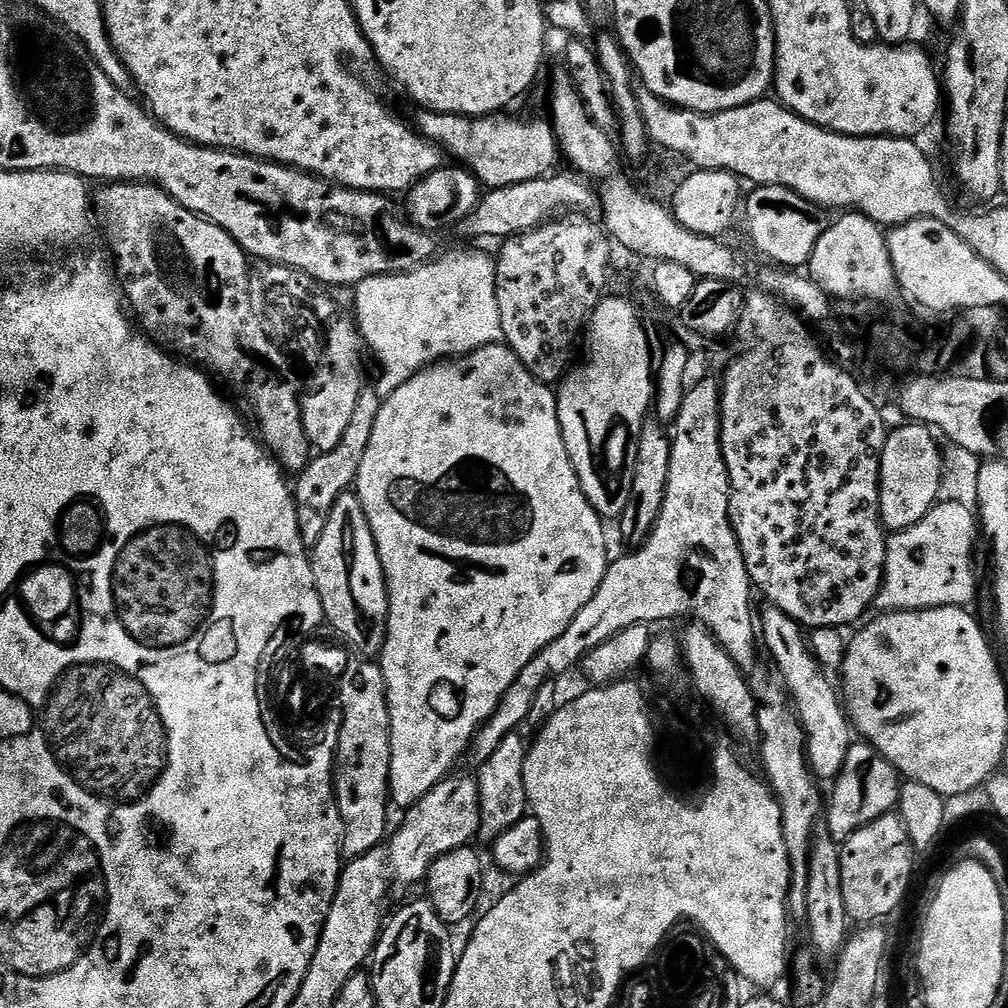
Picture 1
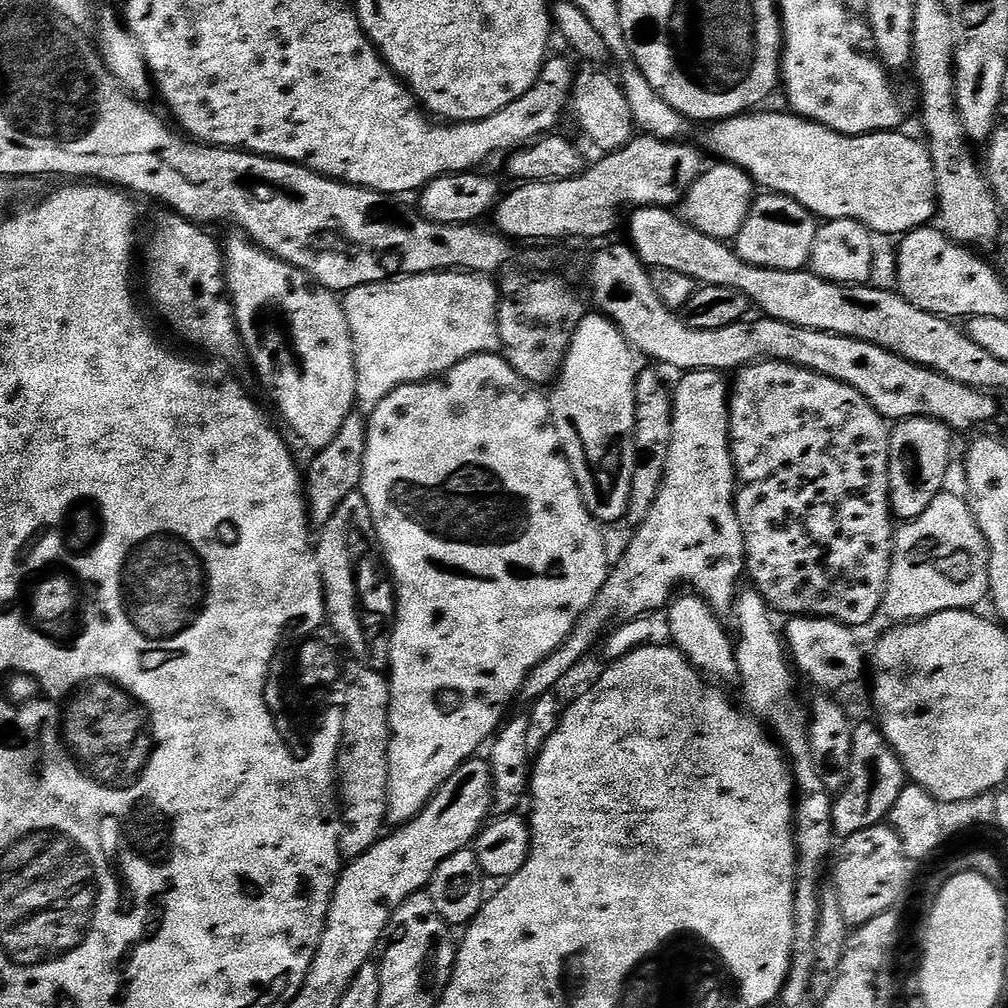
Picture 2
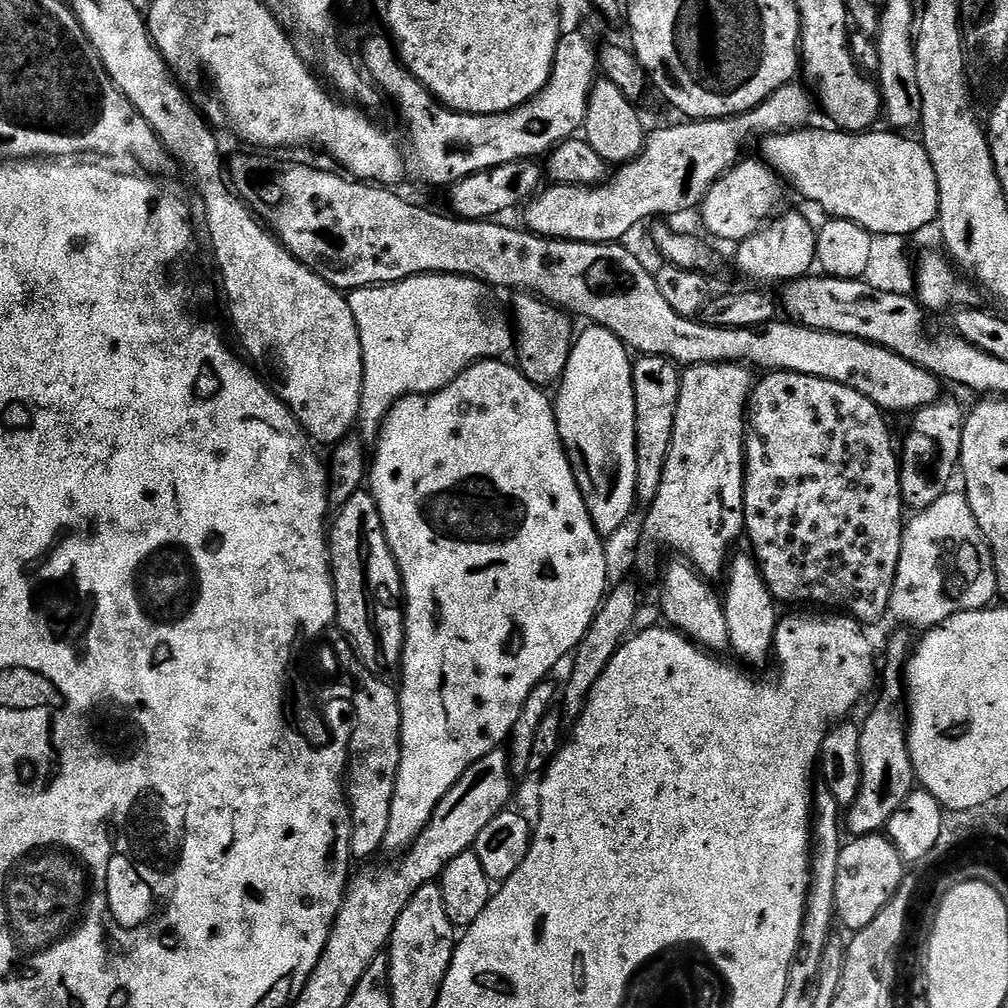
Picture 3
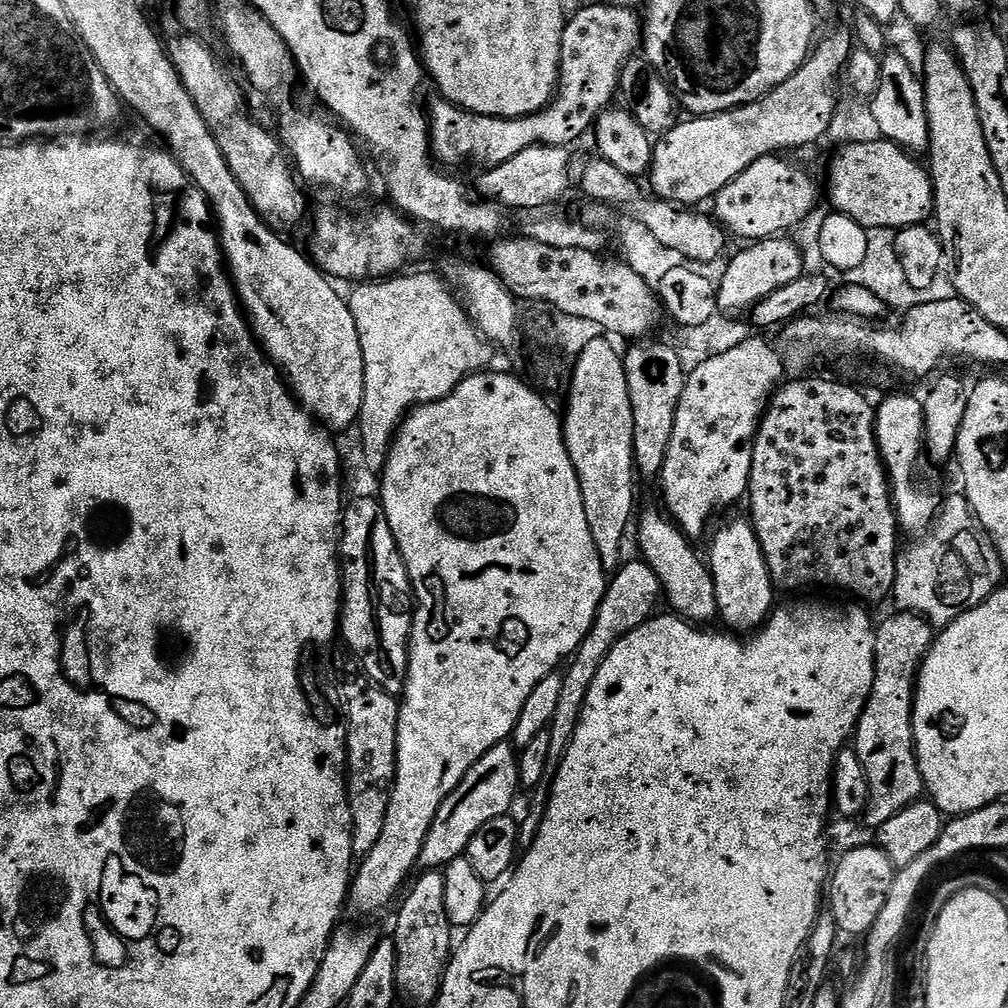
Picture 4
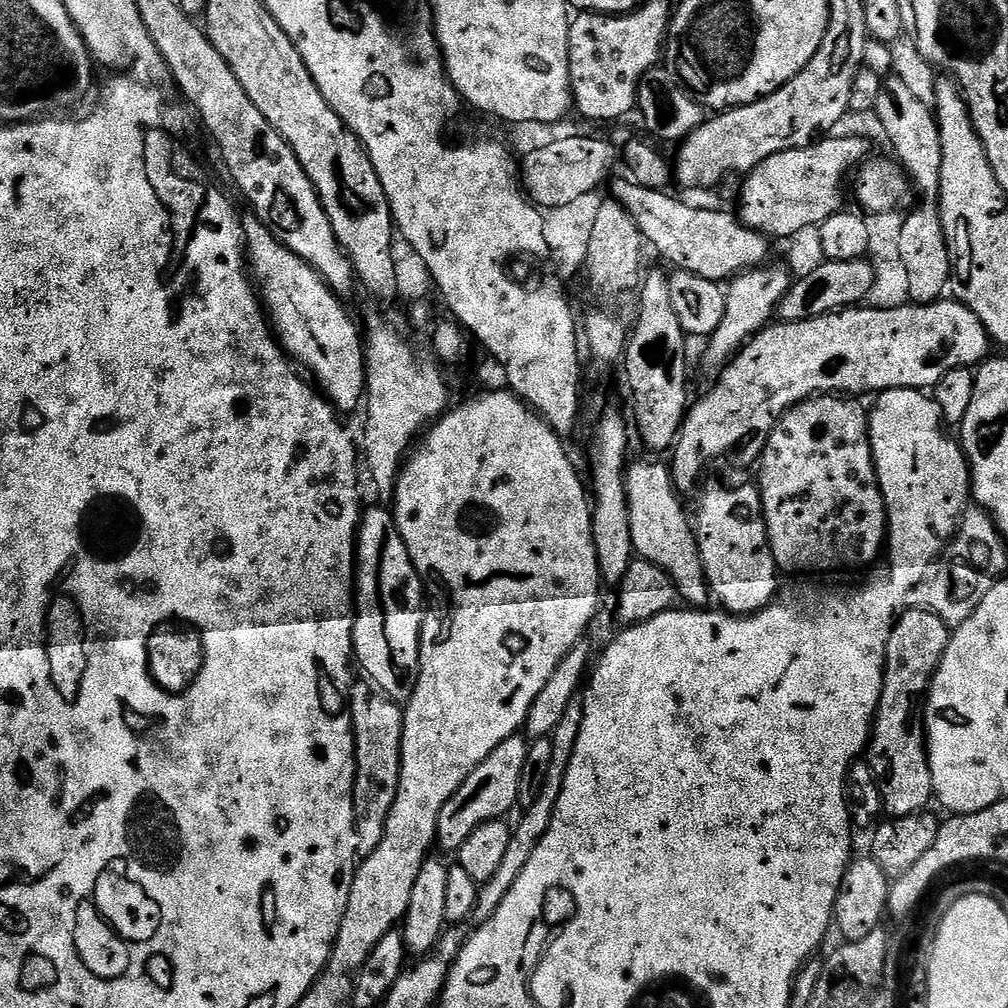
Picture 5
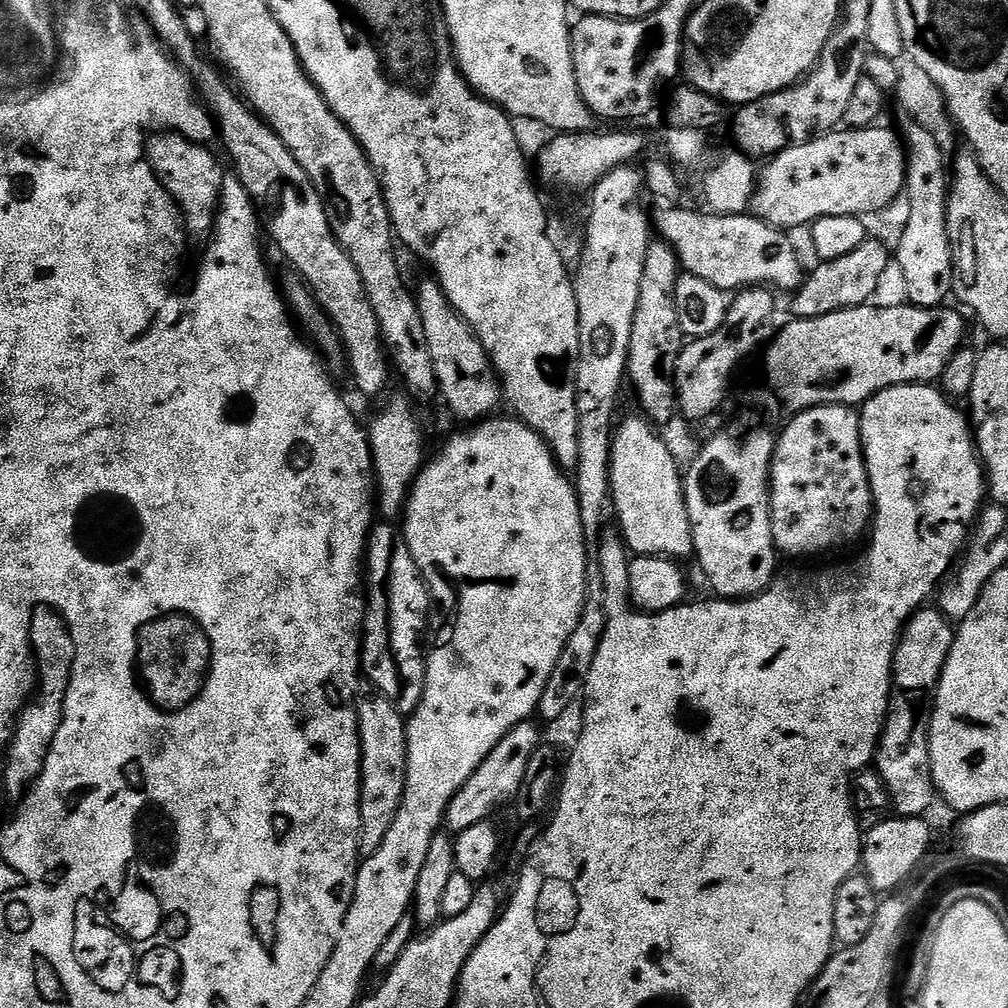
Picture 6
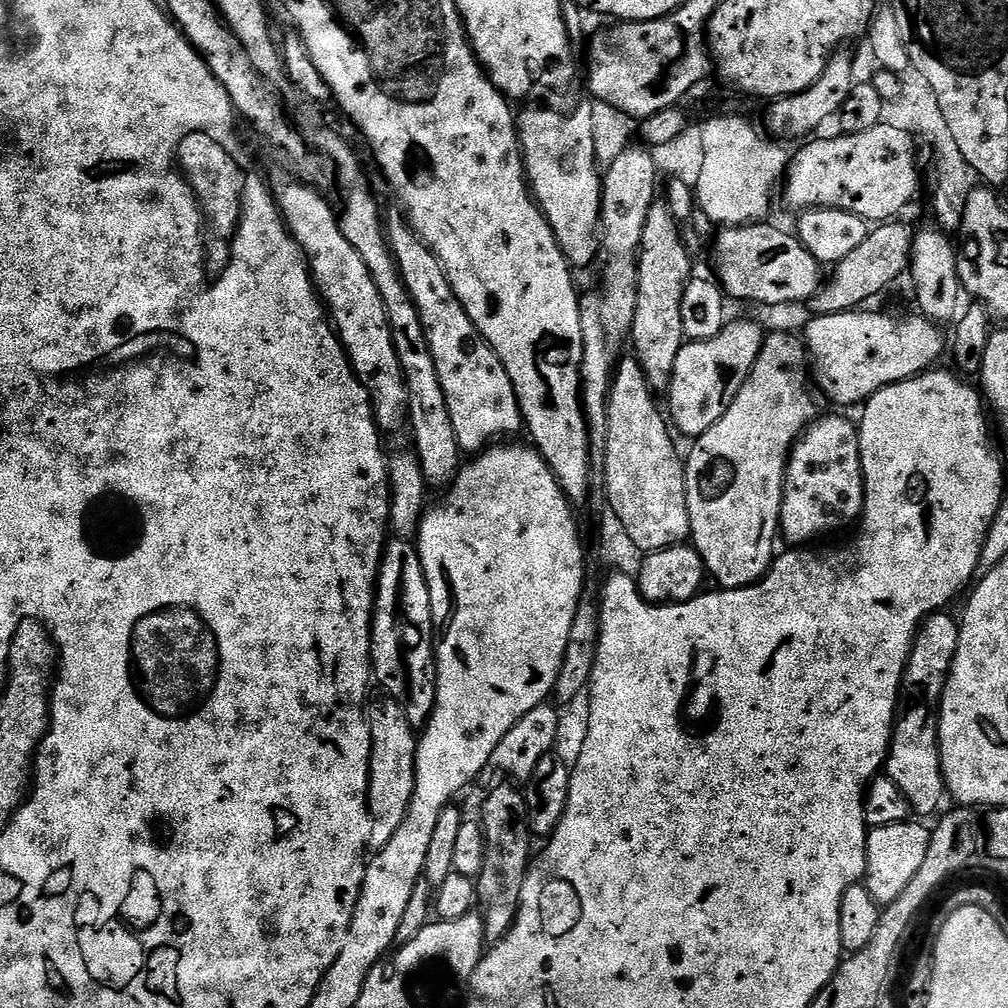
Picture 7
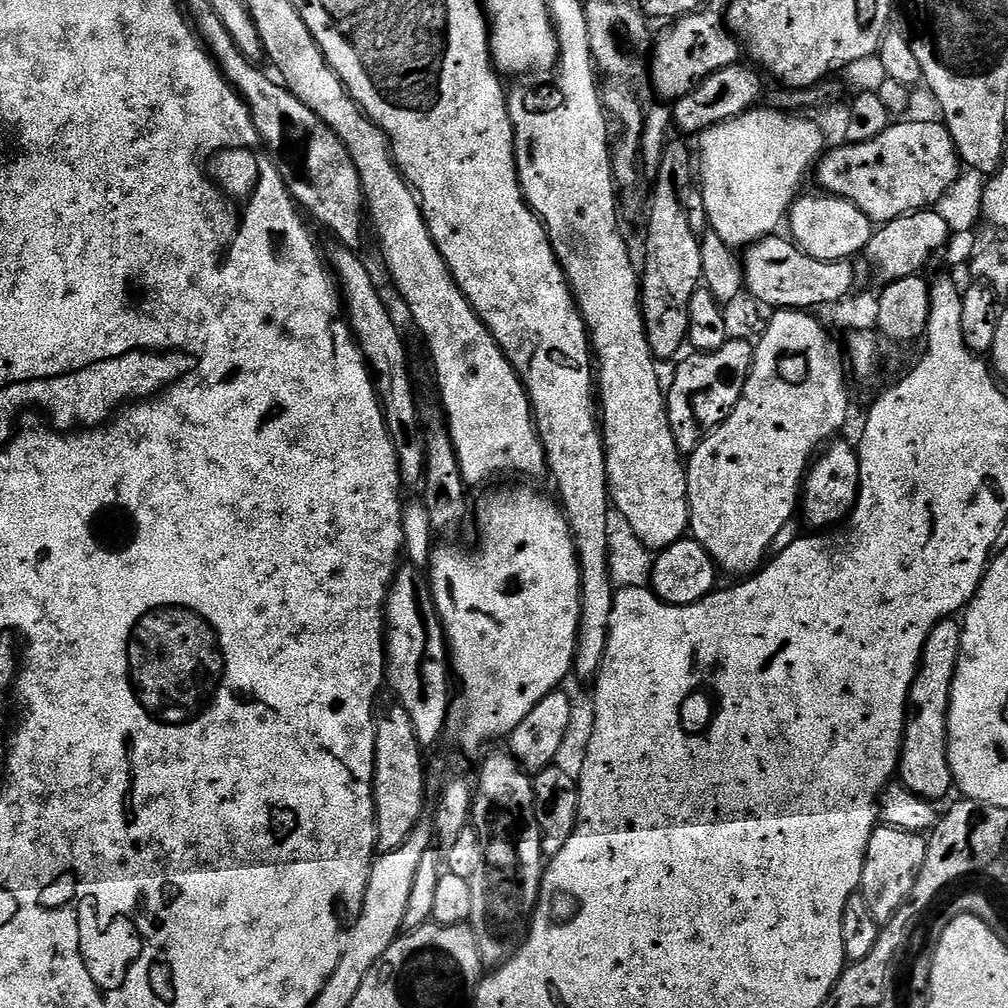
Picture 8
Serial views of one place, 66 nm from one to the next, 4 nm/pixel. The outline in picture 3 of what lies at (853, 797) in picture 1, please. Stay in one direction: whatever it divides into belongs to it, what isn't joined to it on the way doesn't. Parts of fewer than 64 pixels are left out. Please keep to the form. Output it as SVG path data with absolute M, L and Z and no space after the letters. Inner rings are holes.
M896 630L888 640L884 648L884 673L879 673L878 688L880 693L876 696L876 705L868 712L868 717L860 724L860 789L858 798L846 809L846 828L852 831L853 837L874 836L881 830L887 829L890 822L890 814L906 802L906 798L917 787L916 771L912 765L912 759L908 753L908 738L906 735L906 724L902 719L902 709L906 704L906 669L908 657L912 655L914 647L914 636L908 630Z

